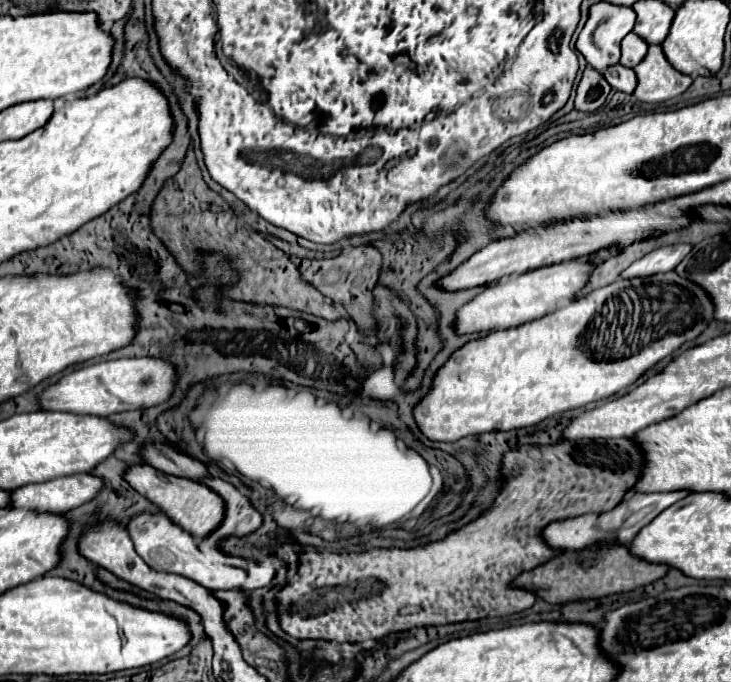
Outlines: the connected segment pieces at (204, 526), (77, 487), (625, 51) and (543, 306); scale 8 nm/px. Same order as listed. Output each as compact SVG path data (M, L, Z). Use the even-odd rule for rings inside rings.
M133 464L129 470L125 470L125 480L135 488L139 494L149 498L159 510L163 510L177 526L187 530L195 540L203 540L207 534L211 534L223 520L223 500L205 484L171 476L165 472L159 472L147 464Z
M73 474L41 484L27 484L11 492L9 504L13 508L31 508L39 512L65 514L89 502L103 482L93 474Z
M629 34L621 42L621 64L627 68L635 68L647 54L647 42L637 34Z
M575 258L561 264L537 268L525 274L509 276L509 282L497 282L485 288L479 296L475 296L469 304L457 310L453 328L457 334L473 334L473 332L493 332L503 328L515 328L529 320L537 320L553 310L557 310L559 300L573 298L579 292L591 272L591 264L587 258Z

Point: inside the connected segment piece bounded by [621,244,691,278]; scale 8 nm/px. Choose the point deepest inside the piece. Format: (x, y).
(664, 259)

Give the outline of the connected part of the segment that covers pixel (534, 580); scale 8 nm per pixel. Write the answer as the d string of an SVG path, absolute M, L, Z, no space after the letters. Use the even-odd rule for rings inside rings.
M601 546L601 548L593 548L591 552L555 556L549 562L517 576L511 586L529 590L549 604L567 604L567 602L597 600L611 594L631 592L639 586L647 586L663 578L665 574L667 574L667 566L639 560L629 552L627 546Z

